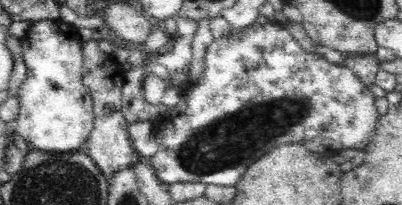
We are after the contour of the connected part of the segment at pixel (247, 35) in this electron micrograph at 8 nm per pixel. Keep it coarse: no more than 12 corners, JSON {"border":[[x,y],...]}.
{"border":[[278,22],[215,39],[151,119],[166,184],[280,144],[364,150],[375,97]]}

